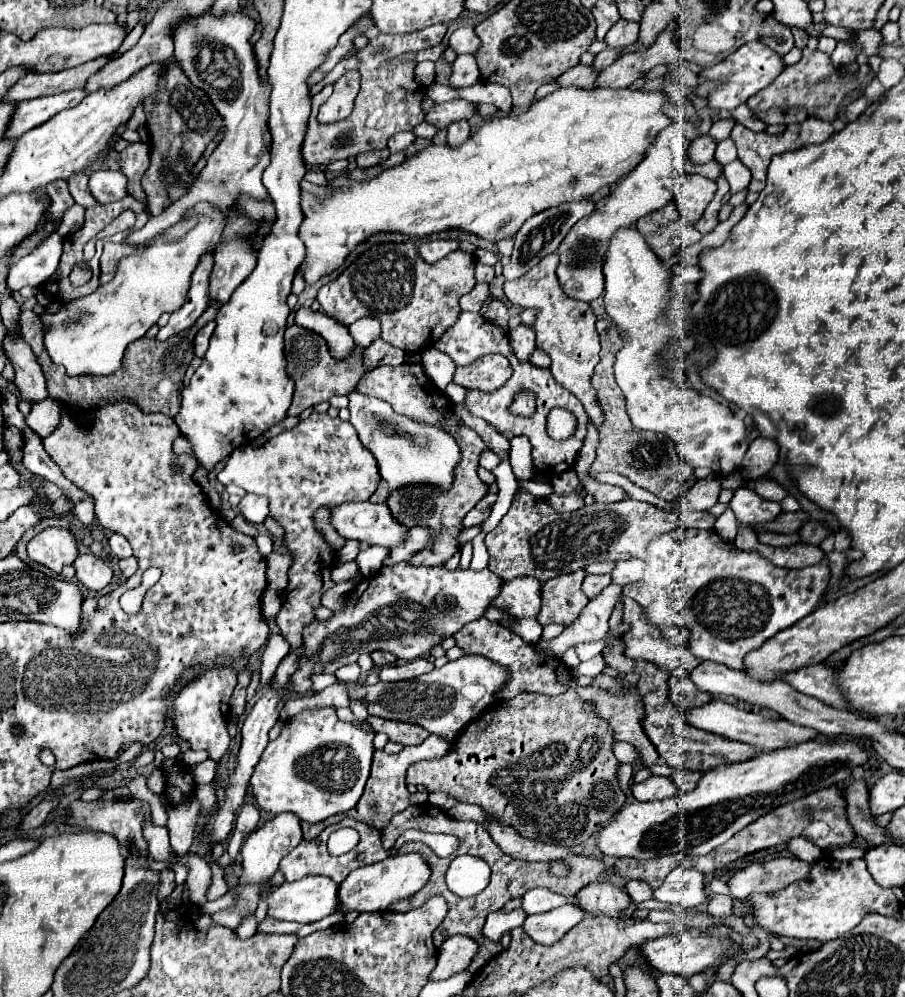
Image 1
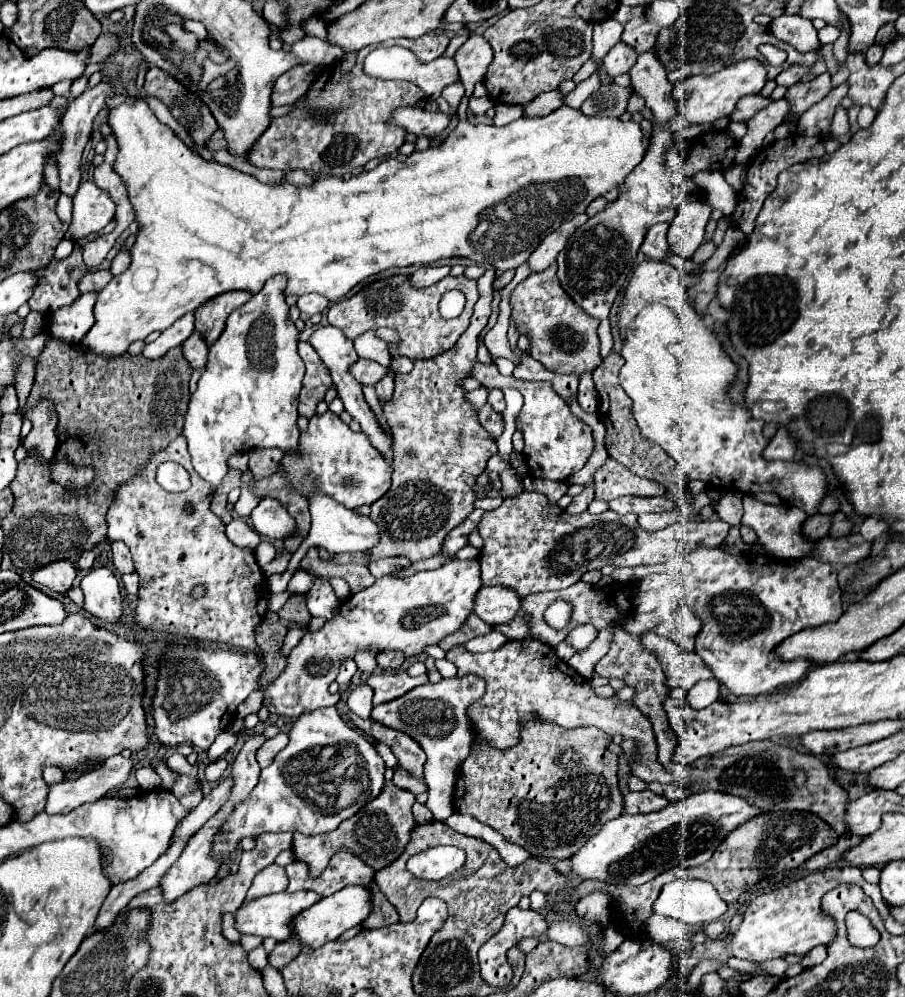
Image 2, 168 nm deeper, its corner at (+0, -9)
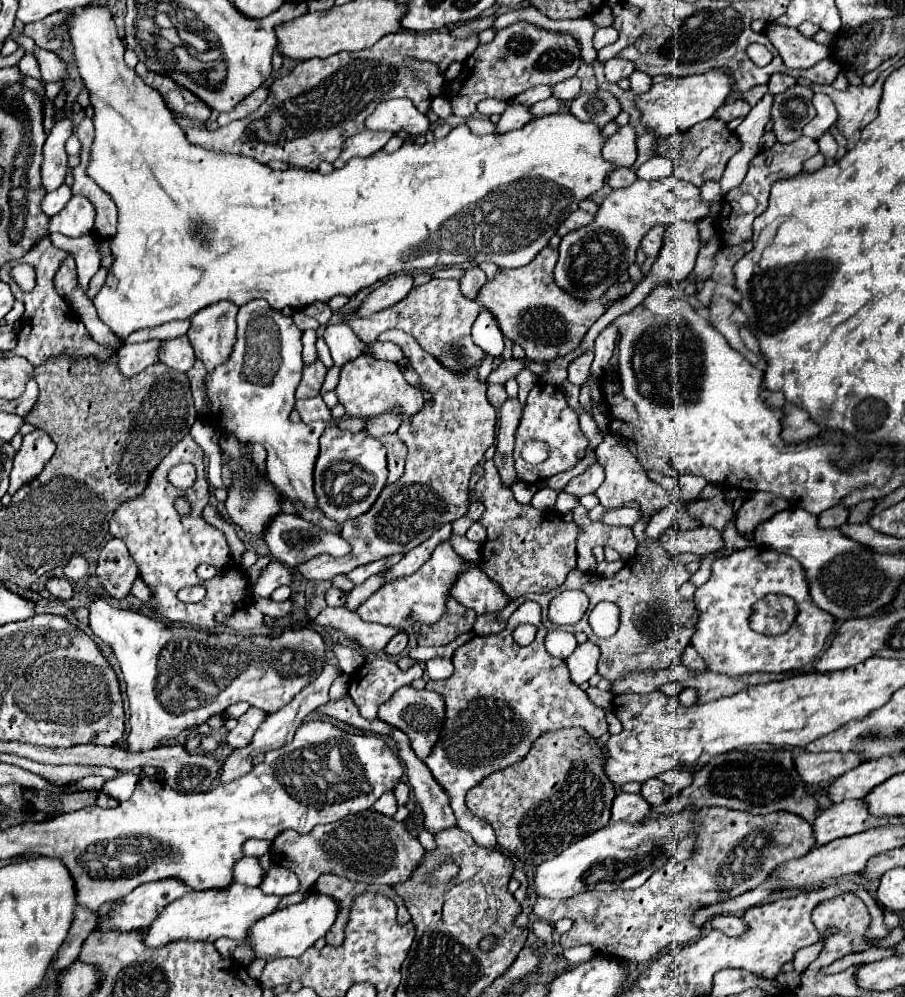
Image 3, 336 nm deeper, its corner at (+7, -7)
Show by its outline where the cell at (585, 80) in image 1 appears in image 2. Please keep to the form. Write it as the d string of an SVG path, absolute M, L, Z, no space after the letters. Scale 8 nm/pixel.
M548 91L548 93L542 93L540 97L534 97L528 105L522 105L522 109L526 117L540 117L562 107L562 99L564 97L558 91Z

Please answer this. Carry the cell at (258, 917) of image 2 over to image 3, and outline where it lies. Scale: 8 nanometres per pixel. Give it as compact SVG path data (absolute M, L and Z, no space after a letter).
M231 883L223 889L205 889L191 891L191 895L183 895L181 899L169 903L165 911L147 927L145 941L149 947L161 947L169 941L191 939L191 941L217 941L219 937L229 937L243 941L249 935L249 929L269 913L273 913L279 905L279 895L265 895L259 887L249 887L243 883Z

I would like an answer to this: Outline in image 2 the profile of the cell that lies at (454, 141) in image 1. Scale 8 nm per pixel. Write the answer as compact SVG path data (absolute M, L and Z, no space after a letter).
M458 81L456 85L448 85L446 89L442 91L442 97L450 103L452 109L458 109L458 103L460 103L462 95L464 95L464 85L462 85L460 81Z

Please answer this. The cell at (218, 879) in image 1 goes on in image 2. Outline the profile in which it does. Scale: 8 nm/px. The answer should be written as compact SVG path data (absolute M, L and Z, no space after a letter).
M224 913L224 923L222 923L222 933L226 939L230 939L232 943L240 941L240 933L234 927L234 915L232 913Z

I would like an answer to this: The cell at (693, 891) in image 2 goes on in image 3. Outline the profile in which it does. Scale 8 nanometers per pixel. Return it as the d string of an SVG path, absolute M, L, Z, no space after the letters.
M713 915L711 925L713 925L713 929L719 929L725 935L733 935L733 937L737 937L745 931L745 923L735 915Z

